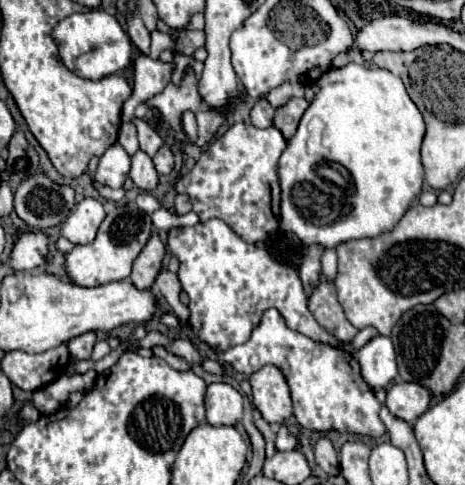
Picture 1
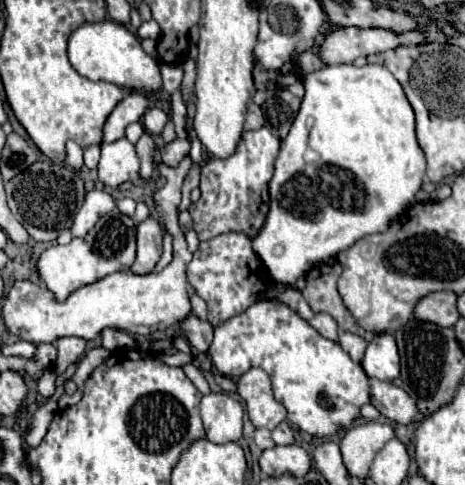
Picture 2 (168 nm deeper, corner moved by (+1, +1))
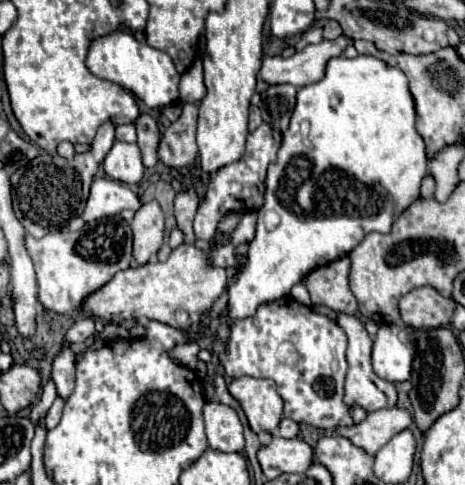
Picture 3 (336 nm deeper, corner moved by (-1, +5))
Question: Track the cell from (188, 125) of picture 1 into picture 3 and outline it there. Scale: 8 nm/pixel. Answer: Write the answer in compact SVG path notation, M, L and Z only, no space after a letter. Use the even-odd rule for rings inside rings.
M180 245L164 263L144 263L136 269L118 271L112 281L84 301L80 313L92 313L114 323L146 317L180 331L188 331L196 319L198 323L202 321L212 303L226 291L226 285L226 269L214 267L208 253L196 249L194 245Z

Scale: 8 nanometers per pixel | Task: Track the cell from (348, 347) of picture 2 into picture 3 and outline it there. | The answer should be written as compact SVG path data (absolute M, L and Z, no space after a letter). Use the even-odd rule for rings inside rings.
M338 313L336 317L338 325L344 329L344 333L348 335L348 353L346 353L346 359L348 359L348 375L346 375L346 395L344 395L344 403L348 407L362 407L366 413L372 413L376 409L382 409L382 407L392 407L396 405L396 389L392 383L380 379L374 371L372 371L372 363L370 363L370 351L372 351L372 341L364 329L364 323L358 315L346 315L346 313Z

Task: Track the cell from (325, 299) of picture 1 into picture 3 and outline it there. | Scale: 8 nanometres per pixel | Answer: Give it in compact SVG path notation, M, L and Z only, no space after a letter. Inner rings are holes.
M342 257L334 263L310 271L304 279L304 285L312 297L312 303L354 315L358 303L348 287L348 273L350 273L348 257Z

